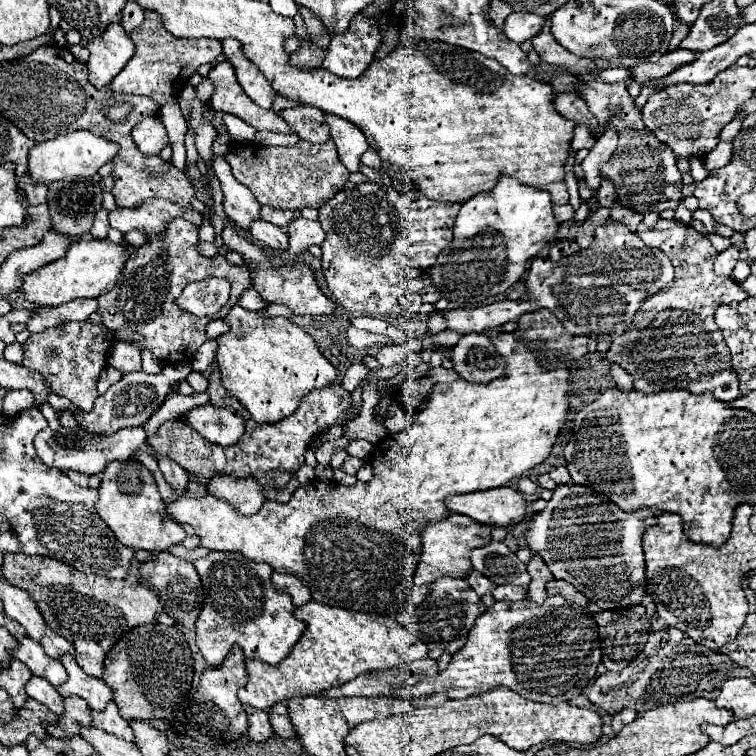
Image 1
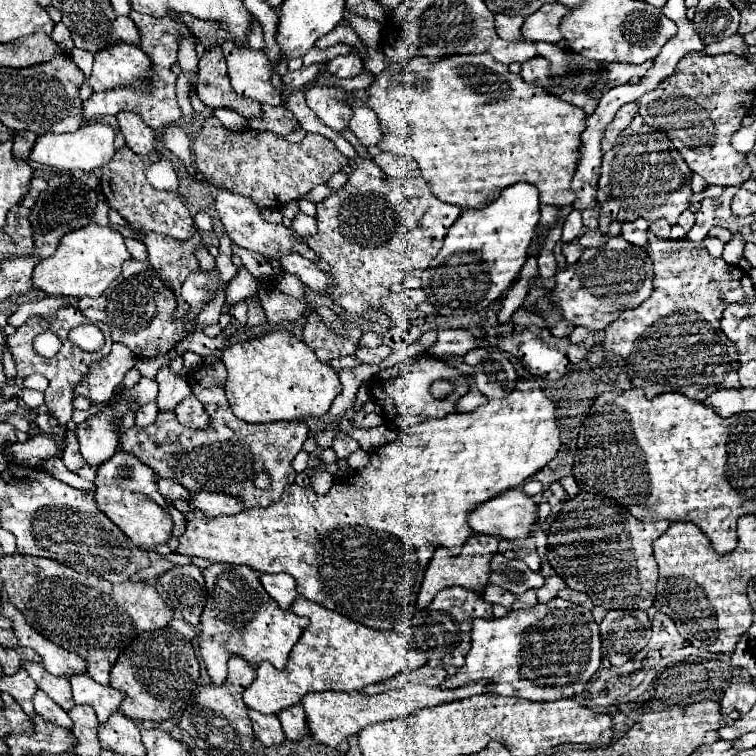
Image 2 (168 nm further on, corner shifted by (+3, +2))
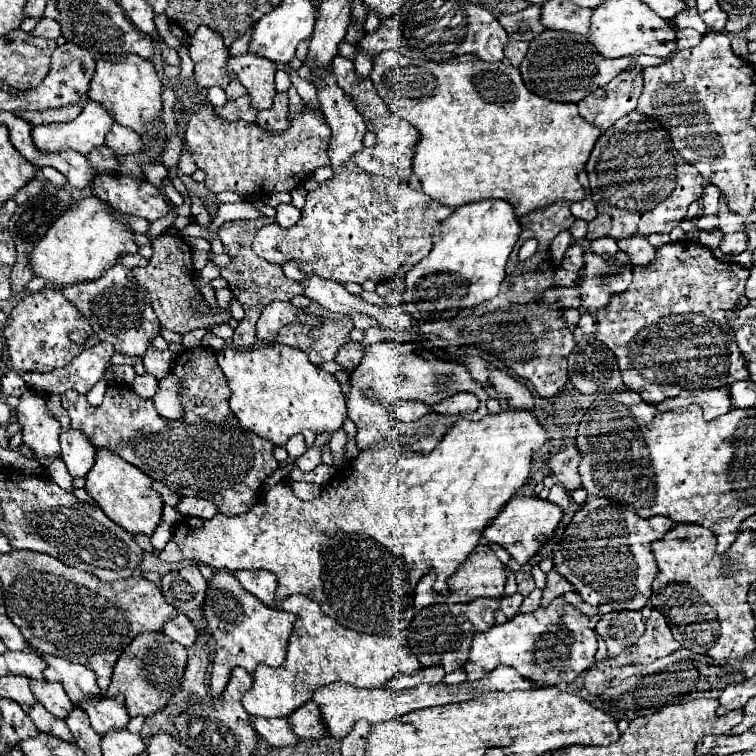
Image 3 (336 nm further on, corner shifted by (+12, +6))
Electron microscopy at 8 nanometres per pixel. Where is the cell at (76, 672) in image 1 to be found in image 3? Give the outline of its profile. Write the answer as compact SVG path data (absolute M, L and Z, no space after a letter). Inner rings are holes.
M104 696L104 700L84 700L82 708L86 710L92 728L106 736L110 730L126 728L130 716L124 706L124 696Z

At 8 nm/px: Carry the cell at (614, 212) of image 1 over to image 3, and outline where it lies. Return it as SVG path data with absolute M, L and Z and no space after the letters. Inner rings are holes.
M640 234L618 240L618 248L628 254L632 266L648 266L654 260L656 248Z

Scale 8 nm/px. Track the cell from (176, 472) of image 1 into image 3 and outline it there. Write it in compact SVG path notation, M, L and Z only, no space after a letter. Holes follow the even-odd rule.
M152 482L152 488L162 496L162 500L164 500L164 504L168 504L168 506L176 506L178 502L180 502L180 496L176 496L170 488L164 488L164 484L158 484L158 482Z

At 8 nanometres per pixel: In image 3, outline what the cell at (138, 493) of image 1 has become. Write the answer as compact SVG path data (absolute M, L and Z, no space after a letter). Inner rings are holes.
M96 450L96 460L92 470L86 474L86 492L96 500L96 504L104 510L104 514L120 524L130 534L146 534L150 536L162 520L164 502L152 490L152 480L144 476L136 466L120 460L120 456L110 454L108 450Z

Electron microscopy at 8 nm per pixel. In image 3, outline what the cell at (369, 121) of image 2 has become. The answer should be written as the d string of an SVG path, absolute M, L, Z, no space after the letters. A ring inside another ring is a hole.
M358 52L356 58L354 58L356 72L358 72L360 76L366 78L366 76L372 72L373 60L374 58L372 58L372 56L368 56L368 52Z

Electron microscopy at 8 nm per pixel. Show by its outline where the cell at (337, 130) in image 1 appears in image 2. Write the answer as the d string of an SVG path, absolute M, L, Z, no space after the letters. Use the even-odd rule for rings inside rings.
M315 86L309 88L305 98L307 98L307 106L321 118L321 122L325 126L329 126L335 132L345 132L349 130L349 120L353 116L353 110L343 104L345 100L345 92L335 88L335 86Z

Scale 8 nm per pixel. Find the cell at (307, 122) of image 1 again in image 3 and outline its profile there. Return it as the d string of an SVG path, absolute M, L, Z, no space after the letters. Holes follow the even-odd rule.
M248 94L240 96L238 100L228 100L222 108L214 108L214 114L224 118L224 120L246 120L246 122L254 122L256 120L256 110L250 106L248 102Z

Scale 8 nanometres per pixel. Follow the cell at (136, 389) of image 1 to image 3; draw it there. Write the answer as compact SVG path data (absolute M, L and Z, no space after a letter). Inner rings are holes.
M76 430L62 432L60 444L62 444L62 454L60 456L62 456L70 476L72 478L84 478L86 472L94 464L96 448L92 448L88 438L82 432L76 432Z

